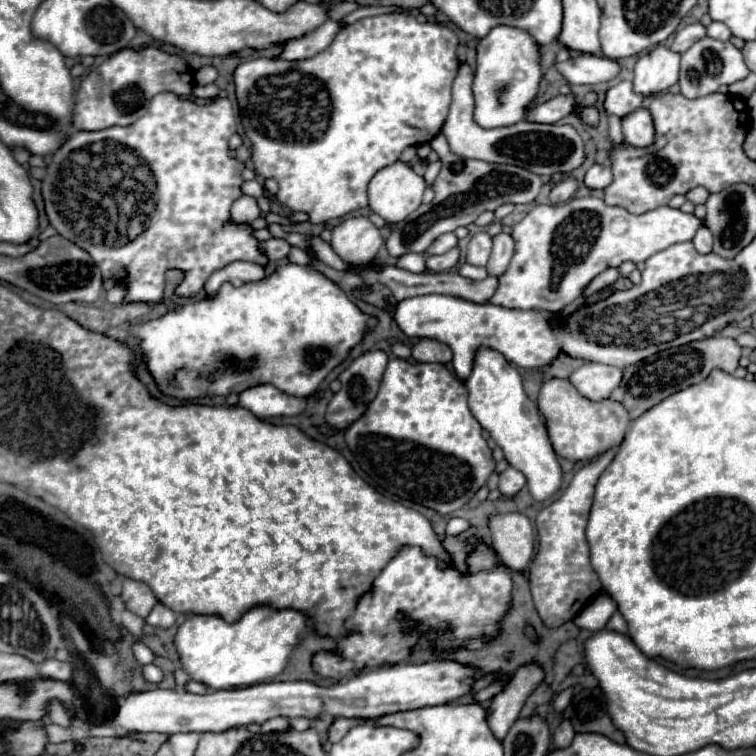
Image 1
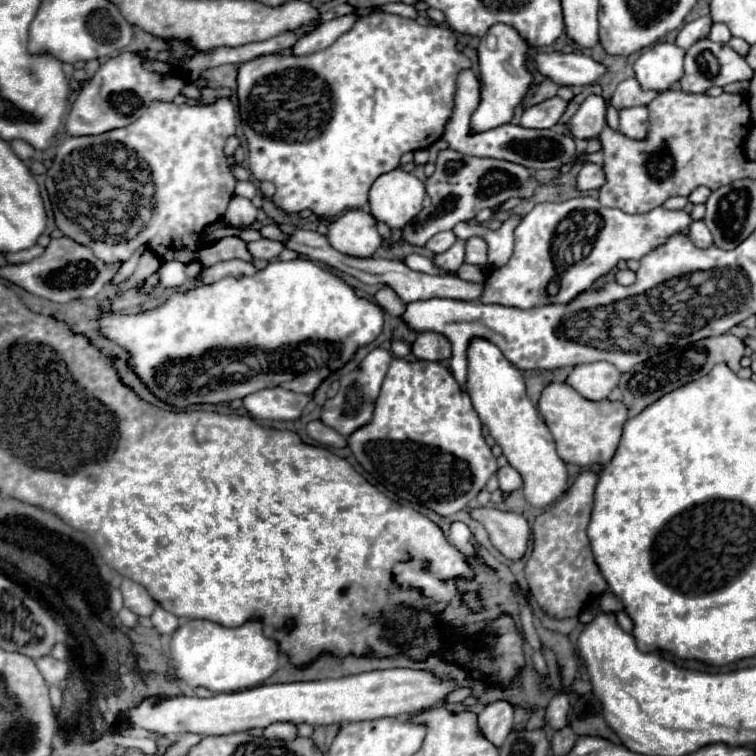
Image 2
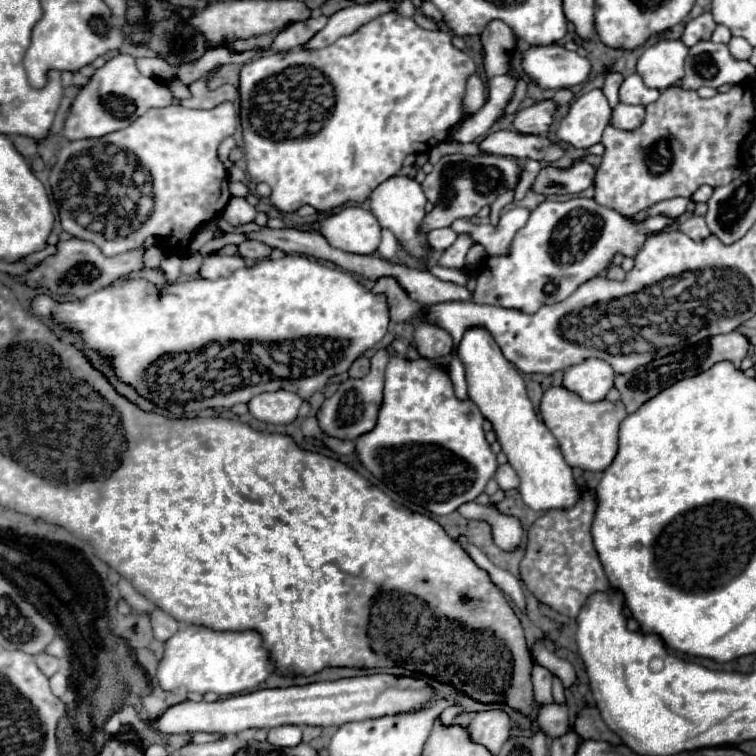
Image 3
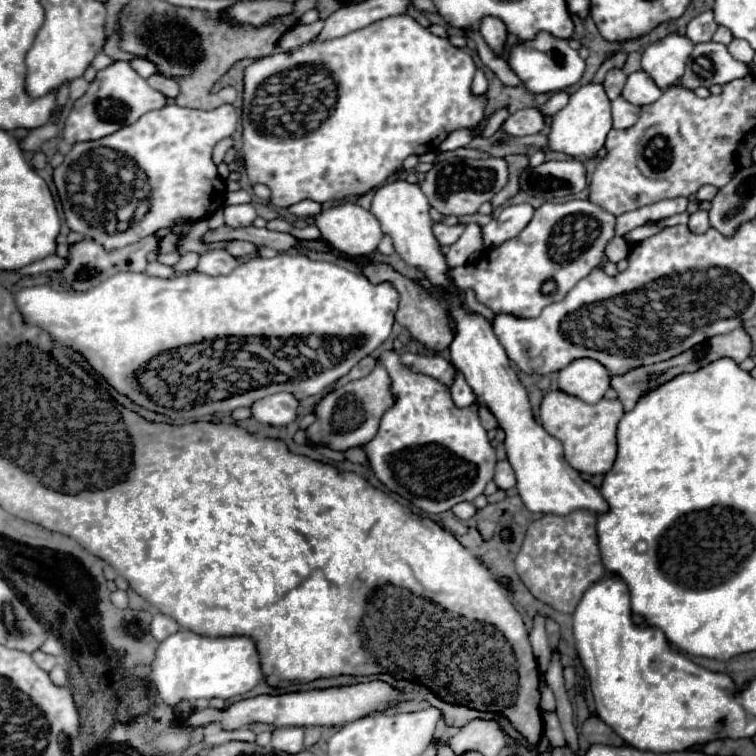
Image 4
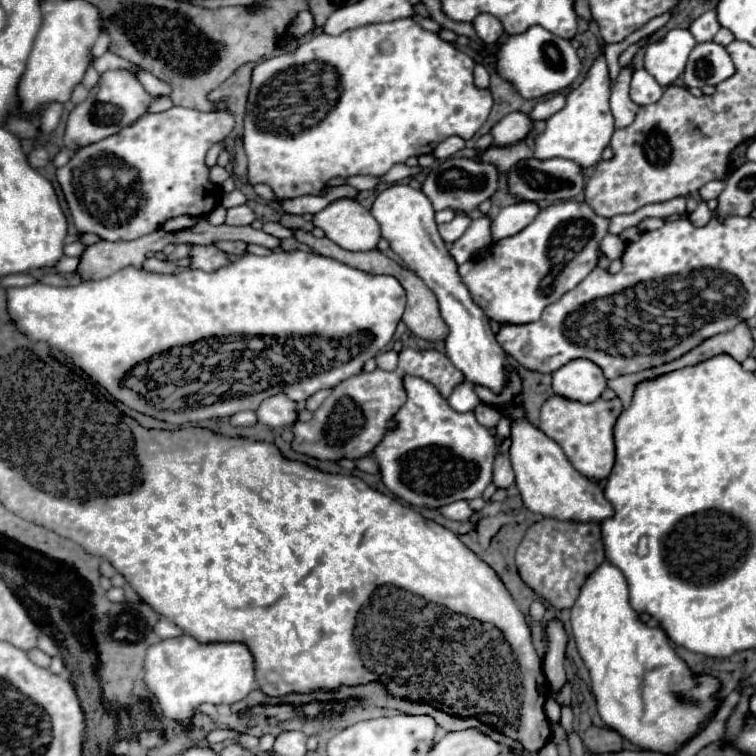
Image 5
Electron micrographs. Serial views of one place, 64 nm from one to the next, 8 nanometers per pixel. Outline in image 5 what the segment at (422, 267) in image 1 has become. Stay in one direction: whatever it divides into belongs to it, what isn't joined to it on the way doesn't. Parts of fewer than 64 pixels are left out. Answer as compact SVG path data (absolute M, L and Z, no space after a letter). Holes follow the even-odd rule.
M558 202L536 216L522 232L494 242L480 256L464 262L460 274L476 304L498 324L530 324L540 318L546 306L560 300L598 262L600 240L608 232L608 218L596 216L584 202Z

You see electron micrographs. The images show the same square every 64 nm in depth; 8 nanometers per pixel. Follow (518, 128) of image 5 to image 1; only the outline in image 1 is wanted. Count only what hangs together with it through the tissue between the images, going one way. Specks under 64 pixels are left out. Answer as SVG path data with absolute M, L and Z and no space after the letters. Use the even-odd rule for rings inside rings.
M574 94L570 96L556 96L544 104L538 104L536 108L532 108L526 116L528 122L536 122L536 124L556 124L558 120L562 120L564 116L568 116L576 106L576 98Z

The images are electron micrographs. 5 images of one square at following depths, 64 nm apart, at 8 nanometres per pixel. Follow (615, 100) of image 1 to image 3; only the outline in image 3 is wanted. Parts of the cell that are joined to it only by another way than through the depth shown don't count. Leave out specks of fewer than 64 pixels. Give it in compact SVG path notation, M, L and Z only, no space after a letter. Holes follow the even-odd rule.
M630 74L624 80L624 84L620 86L620 102L624 102L624 104L648 106L650 102L658 100L658 96L660 96L660 90L648 88L638 74Z

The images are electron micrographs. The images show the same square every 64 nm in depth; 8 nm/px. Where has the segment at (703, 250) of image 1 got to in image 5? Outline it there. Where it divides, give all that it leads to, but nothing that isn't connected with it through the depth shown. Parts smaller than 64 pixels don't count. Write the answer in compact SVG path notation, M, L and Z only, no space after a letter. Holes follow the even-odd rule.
M700 200L700 202L698 202L698 208L690 214L690 220L692 220L692 224L696 224L696 226L704 226L704 224L708 224L710 216L712 216L710 208L706 206L704 200Z

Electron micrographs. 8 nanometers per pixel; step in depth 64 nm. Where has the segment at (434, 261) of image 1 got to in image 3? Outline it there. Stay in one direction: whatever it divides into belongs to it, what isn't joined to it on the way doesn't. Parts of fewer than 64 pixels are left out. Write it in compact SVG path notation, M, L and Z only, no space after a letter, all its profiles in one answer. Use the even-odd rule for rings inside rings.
M460 234L458 240L448 250L444 250L444 254L440 256L438 264L446 266L446 268L462 268L464 266L464 258L466 258L468 250L474 244L476 244L476 240L470 234Z

